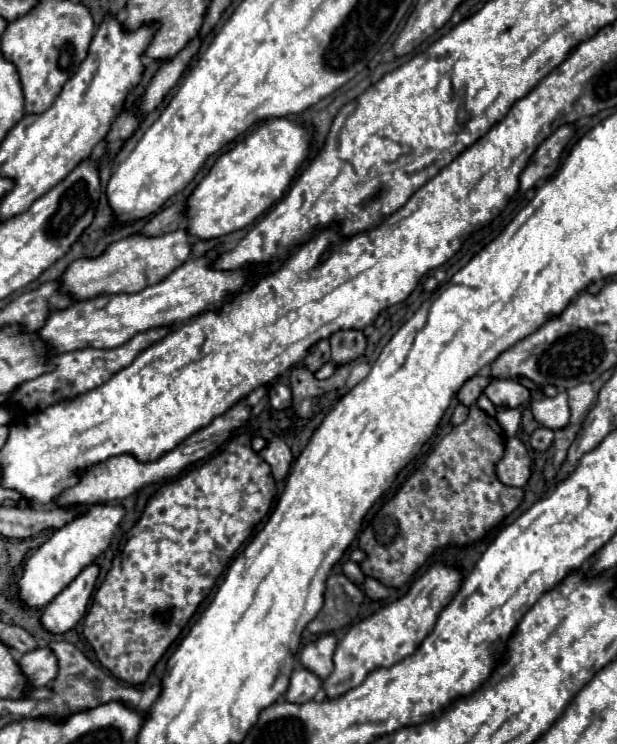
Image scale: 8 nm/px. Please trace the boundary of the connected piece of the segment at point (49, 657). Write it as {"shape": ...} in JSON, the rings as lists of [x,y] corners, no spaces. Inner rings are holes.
{"shape":[[[40,647],[40,649],[26,653],[18,665],[26,681],[30,683],[30,689],[46,687],[46,683],[50,683],[58,671],[56,657],[48,647]]]}

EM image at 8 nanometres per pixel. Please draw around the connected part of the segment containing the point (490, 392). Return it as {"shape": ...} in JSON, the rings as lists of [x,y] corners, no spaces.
{"shape":[[[496,379],[486,389],[484,395],[500,409],[514,409],[530,401],[530,391],[512,379]]]}

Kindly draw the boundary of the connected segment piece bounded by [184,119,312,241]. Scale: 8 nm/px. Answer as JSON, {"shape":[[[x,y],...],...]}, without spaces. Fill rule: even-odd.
{"shape":[[[270,119],[238,141],[230,151],[222,153],[186,201],[186,233],[208,241],[254,223],[288,189],[308,155],[310,133],[310,127],[298,125],[290,119]]]}

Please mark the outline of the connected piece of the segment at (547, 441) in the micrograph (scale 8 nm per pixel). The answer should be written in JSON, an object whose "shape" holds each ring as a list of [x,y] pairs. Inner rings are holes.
{"shape":[[[538,427],[532,435],[530,435],[530,445],[536,451],[546,451],[552,445],[554,439],[554,431],[548,427]]]}

